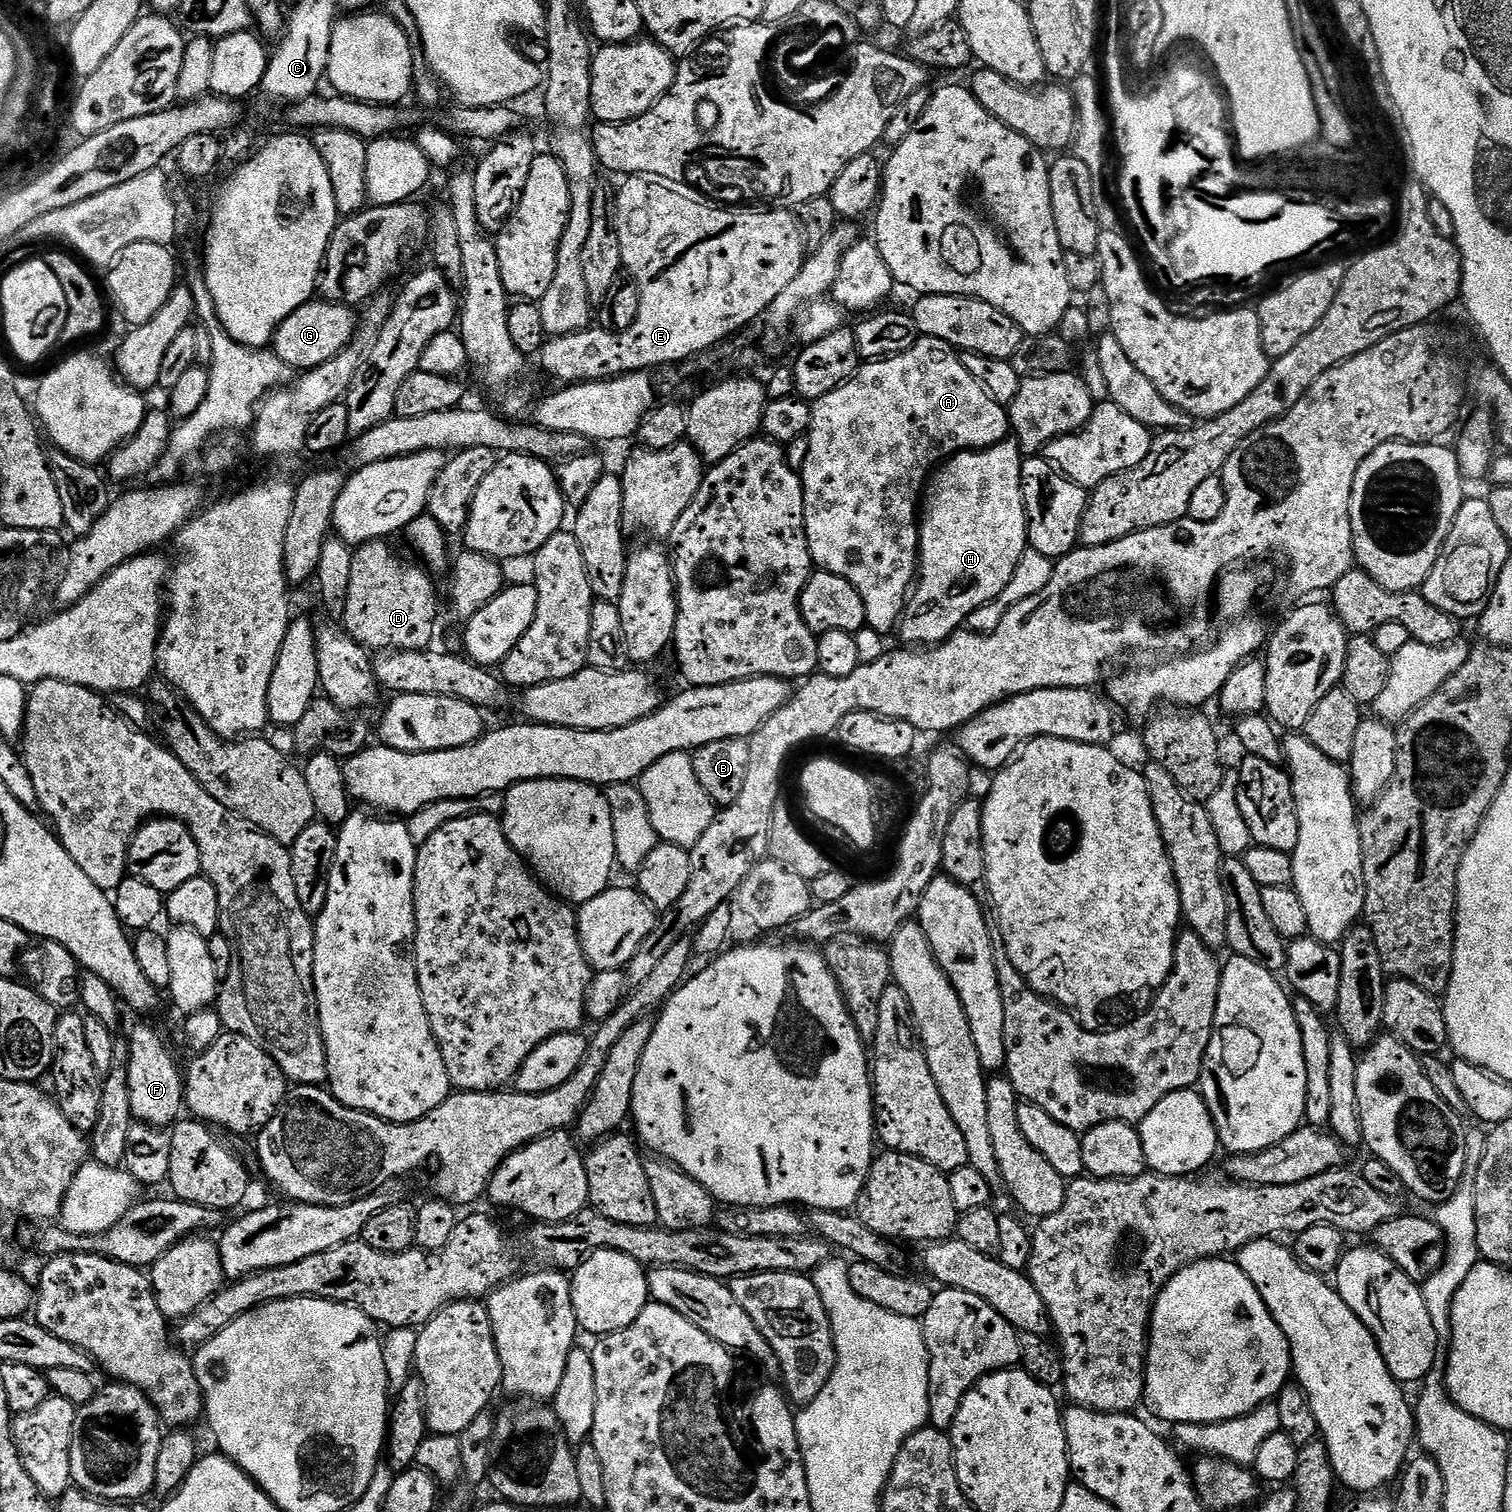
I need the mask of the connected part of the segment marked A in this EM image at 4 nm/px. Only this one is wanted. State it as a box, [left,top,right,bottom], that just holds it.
[802,336,1010,634]

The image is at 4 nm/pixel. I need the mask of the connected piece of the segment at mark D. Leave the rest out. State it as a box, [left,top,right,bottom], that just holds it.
[342,539,440,651]

